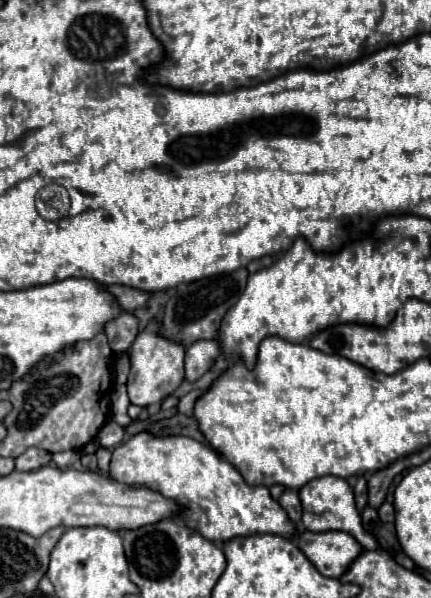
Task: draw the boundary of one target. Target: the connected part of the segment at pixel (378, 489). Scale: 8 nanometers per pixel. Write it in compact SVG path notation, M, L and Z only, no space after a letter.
M400 458L398 462L390 464L390 466L384 468L384 470L374 472L374 474L368 478L369 506L372 506L372 508L378 508L378 506L384 502L390 484L394 482L394 478L396 478L404 468L408 468L408 458Z

